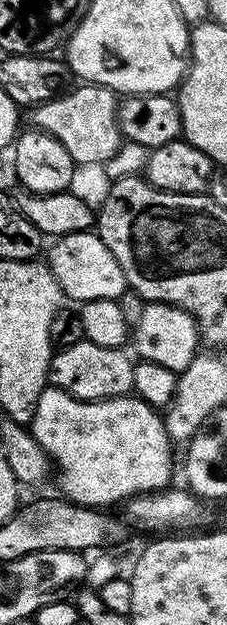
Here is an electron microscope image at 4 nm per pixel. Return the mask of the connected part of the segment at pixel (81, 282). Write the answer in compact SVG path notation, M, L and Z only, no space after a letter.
M82 231L81 233L69 233L68 235L58 236L55 243L45 255L45 262L51 268L53 277L61 285L64 296L68 300L76 299L76 304L82 305L94 299L114 299L118 300L123 291L128 290L127 278L117 265L117 257L101 241L101 237L94 231Z

